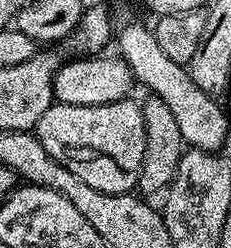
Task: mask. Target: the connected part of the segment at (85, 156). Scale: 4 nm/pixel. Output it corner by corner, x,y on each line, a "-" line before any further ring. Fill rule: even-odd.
123,100
112,104
100,104
99,106
81,106
80,104
64,104
55,102
40,116
36,133
40,144
44,144
44,152
52,156
72,176
80,176
84,184
96,188
102,194
129,194
138,185
140,168
144,164
144,148
146,137
144,136
144,116
142,107
134,100

